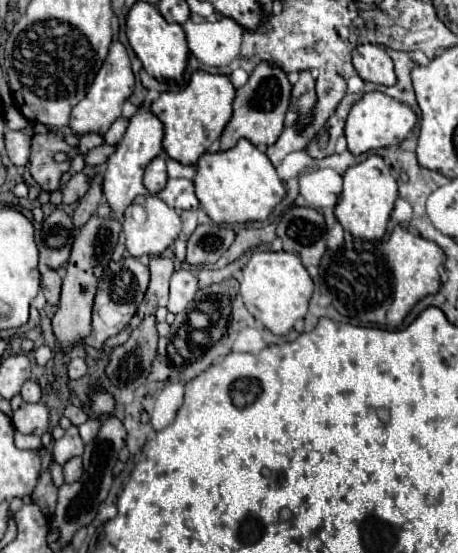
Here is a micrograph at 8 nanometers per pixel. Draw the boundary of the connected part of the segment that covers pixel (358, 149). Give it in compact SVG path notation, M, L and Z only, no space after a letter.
M365 93L361 101L357 101L347 117L345 123L345 137L347 137L347 145L349 151L353 155L361 155L373 149L383 149L383 147L391 147L391 145L399 145L401 141L407 139L407 135L411 133L411 129L417 123L417 115L409 105L403 105L399 101L395 101L393 97L385 95L385 93Z

